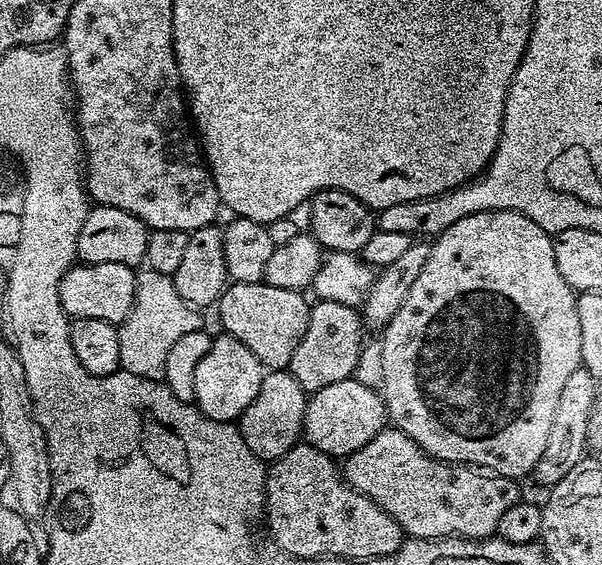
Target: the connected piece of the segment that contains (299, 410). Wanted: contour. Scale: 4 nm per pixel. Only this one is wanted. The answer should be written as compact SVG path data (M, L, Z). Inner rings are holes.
M268 370L262 380L262 388L258 388L258 396L250 400L250 408L246 408L238 419L246 448L262 460L275 460L290 452L290 448L301 441L308 399L302 384L298 384L298 380L294 380L287 370Z

